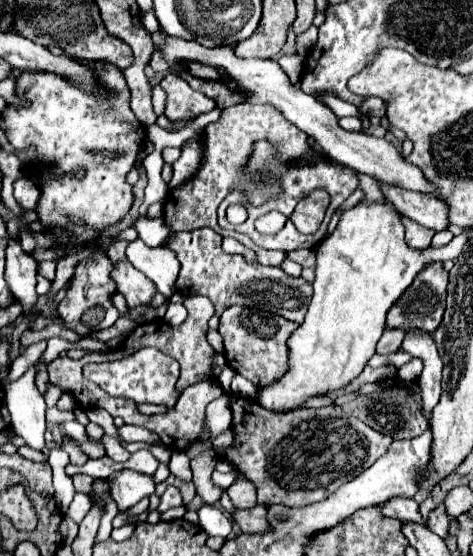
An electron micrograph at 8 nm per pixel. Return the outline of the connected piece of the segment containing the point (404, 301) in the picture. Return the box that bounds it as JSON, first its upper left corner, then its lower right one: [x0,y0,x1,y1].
[385,262,449,332]

